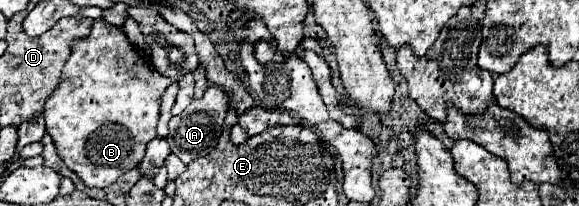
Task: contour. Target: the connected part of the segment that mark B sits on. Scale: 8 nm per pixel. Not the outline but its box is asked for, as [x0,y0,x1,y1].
[43,19,171,187]

